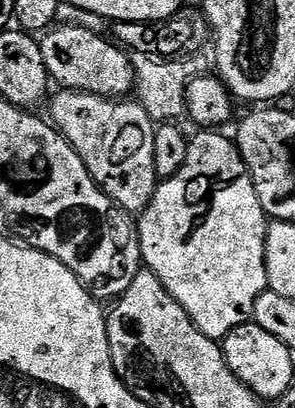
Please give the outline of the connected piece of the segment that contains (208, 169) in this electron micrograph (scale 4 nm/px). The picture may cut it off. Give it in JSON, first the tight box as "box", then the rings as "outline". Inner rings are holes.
{"box":[137,129,270,341],"outline":[[[201,129],[190,138],[187,161],[183,161],[183,169],[179,169],[179,173],[175,173],[175,177],[158,182],[157,192],[151,197],[151,201],[146,205],[145,210],[140,212],[137,219],[142,264],[148,270],[153,271],[155,277],[159,277],[159,281],[163,281],[163,285],[171,293],[171,297],[175,297],[175,301],[179,301],[179,305],[183,305],[183,309],[189,314],[195,326],[209,339],[218,341],[225,339],[227,333],[231,333],[231,329],[235,329],[239,325],[252,320],[255,301],[269,286],[267,265],[265,264],[265,246],[267,245],[267,229],[270,224],[263,205],[259,205],[259,197],[255,193],[255,185],[253,184],[251,173],[247,169],[241,154],[237,152],[236,142],[230,136],[228,139],[227,136],[220,135],[221,133],[217,129]]]}

